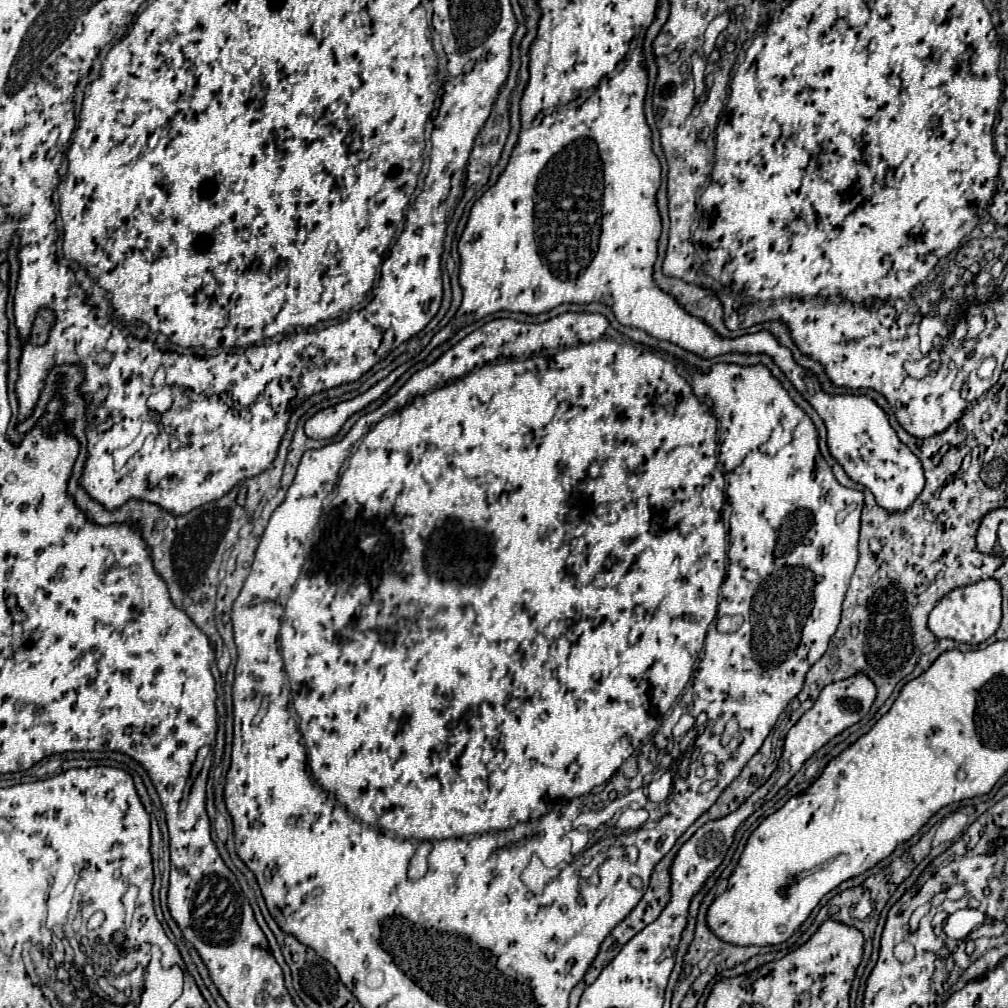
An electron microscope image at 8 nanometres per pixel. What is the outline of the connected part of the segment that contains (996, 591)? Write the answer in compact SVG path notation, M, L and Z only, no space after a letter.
M984 579L980 583L958 587L956 591L944 595L944 599L940 599L940 603L936 603L936 607L930 611L928 629L938 639L946 637L960 643L978 645L996 633L1002 619L1000 603L1002 595L1000 595L1000 583L996 583L996 579Z

